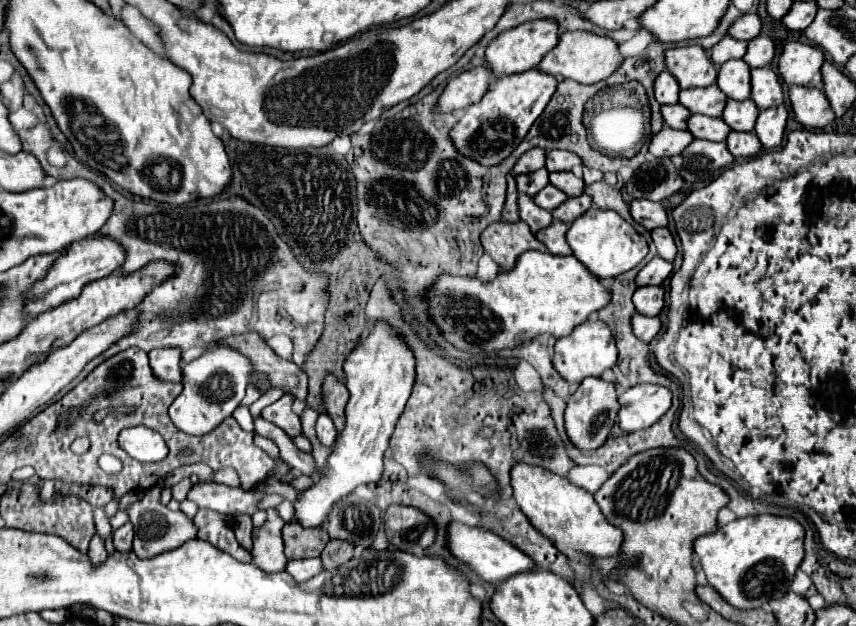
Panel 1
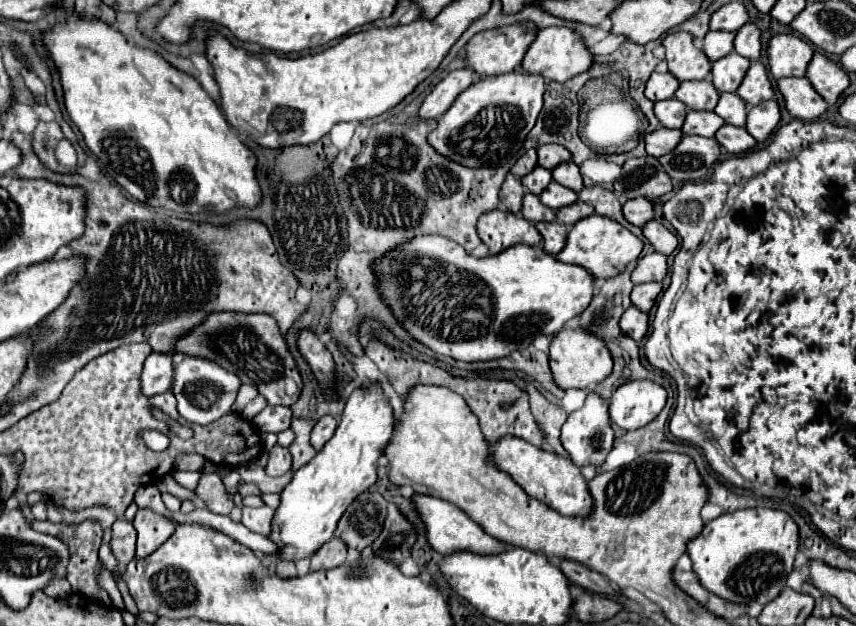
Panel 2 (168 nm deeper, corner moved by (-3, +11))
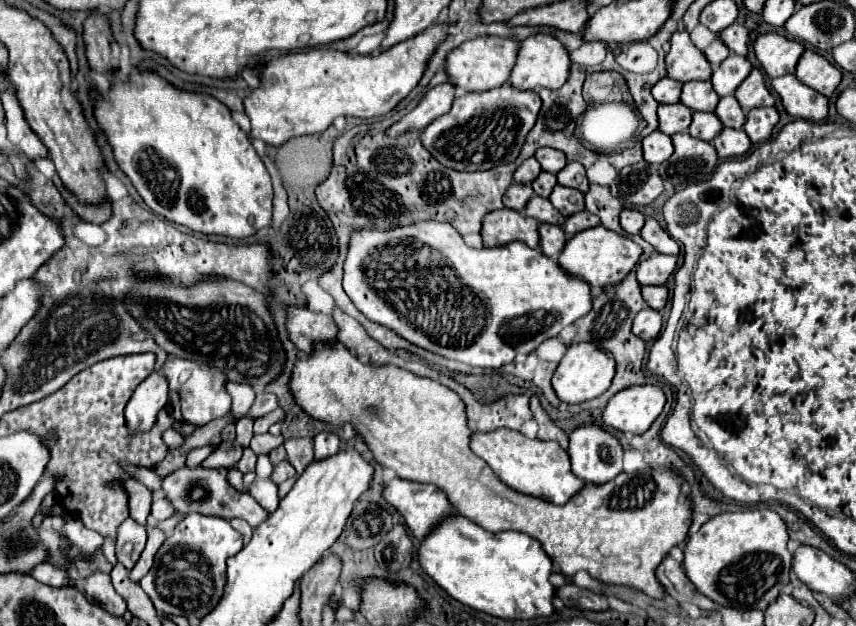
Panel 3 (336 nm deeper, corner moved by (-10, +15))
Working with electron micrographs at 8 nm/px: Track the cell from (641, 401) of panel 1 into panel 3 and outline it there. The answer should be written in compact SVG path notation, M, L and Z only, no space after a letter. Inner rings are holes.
M632 386L608 400L602 422L624 434L644 434L662 412L664 402L664 392L658 386Z

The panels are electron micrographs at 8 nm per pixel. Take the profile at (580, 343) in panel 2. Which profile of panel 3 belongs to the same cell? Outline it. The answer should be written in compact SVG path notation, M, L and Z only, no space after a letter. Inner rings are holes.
M572 344L572 346L568 346L566 356L562 358L562 362L558 364L558 368L552 376L552 388L554 388L554 394L560 402L578 404L578 402L592 400L608 390L616 364L614 364L612 356L608 356L608 352L594 348L594 346L596 344Z

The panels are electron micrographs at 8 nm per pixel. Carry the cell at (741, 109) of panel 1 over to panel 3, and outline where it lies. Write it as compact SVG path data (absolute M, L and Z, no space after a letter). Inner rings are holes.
M734 96L720 98L714 114L720 118L722 126L726 126L726 128L740 130L744 126L744 112L742 112L738 100L734 100Z

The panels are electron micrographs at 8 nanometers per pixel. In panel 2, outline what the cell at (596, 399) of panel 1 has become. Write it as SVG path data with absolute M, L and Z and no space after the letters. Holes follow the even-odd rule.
M589 392L585 398L585 406L567 416L563 430L561 430L561 442L563 442L563 448L569 452L569 458L573 460L573 464L577 464L577 466L601 464L613 446L609 402L603 400L601 396L597 396L595 392Z

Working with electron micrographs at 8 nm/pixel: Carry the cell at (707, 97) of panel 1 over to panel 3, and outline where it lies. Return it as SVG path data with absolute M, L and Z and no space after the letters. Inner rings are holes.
M688 82L682 86L682 96L680 102L688 106L694 112L714 112L718 104L718 94L714 92L710 82Z

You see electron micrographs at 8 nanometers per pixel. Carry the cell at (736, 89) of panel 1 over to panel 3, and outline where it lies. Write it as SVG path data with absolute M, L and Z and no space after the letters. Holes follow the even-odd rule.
M730 54L718 66L718 70L712 72L710 82L712 82L718 96L728 96L728 94L734 94L734 90L750 74L750 70L752 70L752 64L744 56L732 56Z

